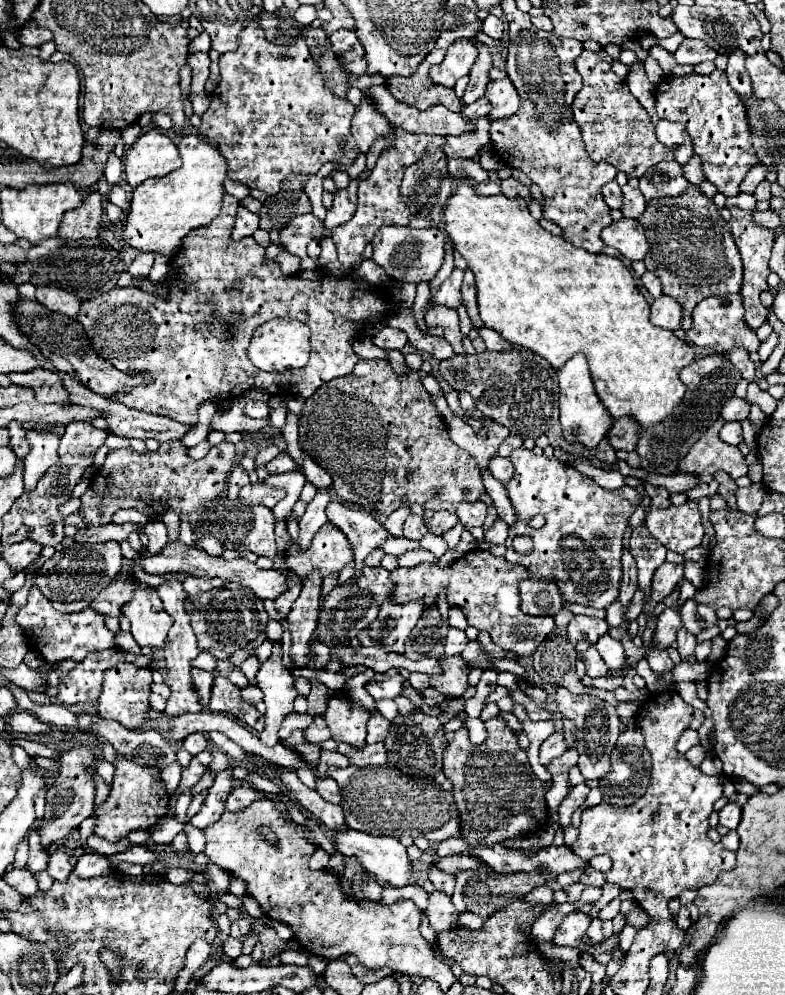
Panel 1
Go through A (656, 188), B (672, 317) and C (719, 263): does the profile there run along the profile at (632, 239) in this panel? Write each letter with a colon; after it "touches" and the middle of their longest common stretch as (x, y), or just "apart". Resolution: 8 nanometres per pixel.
A: apart
B: apart
C: touches (646, 237)

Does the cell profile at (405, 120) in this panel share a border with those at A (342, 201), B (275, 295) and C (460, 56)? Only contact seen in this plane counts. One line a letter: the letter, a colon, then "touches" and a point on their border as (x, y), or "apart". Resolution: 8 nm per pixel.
A: apart
B: touches (419, 133)
C: apart

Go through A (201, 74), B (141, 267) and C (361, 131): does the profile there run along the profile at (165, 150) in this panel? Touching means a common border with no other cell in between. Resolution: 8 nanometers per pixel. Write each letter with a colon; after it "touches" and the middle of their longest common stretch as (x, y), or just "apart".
A: apart
B: apart
C: apart

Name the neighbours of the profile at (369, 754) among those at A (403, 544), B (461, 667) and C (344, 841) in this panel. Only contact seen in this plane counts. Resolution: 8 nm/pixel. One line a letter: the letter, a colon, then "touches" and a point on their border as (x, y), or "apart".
A: apart
B: apart
C: apart

